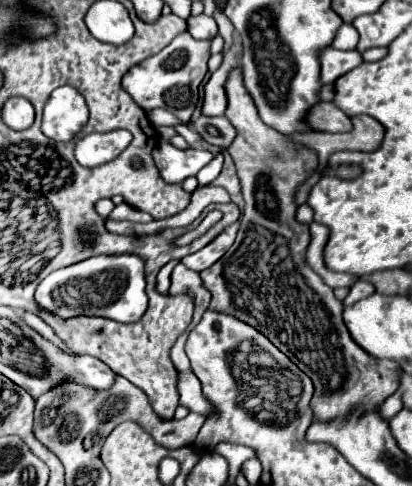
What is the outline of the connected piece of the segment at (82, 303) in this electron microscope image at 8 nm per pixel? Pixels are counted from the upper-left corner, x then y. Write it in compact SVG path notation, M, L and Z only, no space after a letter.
M112 254L94 256L84 262L60 268L48 274L36 288L34 298L40 308L60 316L102 316L122 324L138 322L148 306L148 296L144 292L144 260L136 254Z

